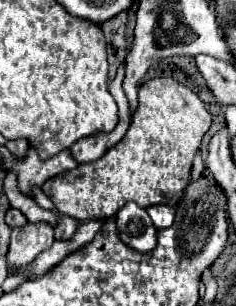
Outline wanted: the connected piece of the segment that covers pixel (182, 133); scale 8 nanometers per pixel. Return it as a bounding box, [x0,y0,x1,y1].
[41,77,211,223]

